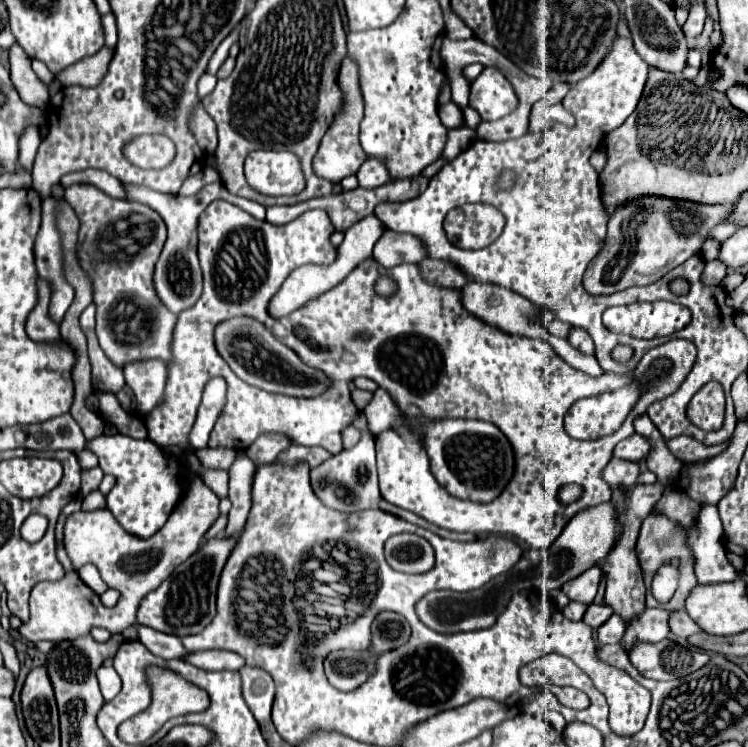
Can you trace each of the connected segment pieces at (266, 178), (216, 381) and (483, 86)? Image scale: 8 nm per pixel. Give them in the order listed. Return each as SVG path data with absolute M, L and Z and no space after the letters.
M259 150L245 160L245 174L249 186L269 196L299 194L305 188L301 162L293 152Z
M211 378L203 390L193 430L189 434L189 444L195 450L207 446L209 432L213 430L225 404L227 404L227 382L223 378Z
M485 68L481 76L471 82L469 106L473 106L483 122L499 120L515 110L517 96L511 82L497 70Z

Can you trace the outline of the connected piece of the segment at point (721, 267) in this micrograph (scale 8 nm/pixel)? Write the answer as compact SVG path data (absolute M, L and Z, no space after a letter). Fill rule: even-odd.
M711 260L711 262L707 262L707 268L703 270L703 276L701 276L701 280L705 282L705 284L709 284L709 286L713 286L713 284L719 284L725 276L727 276L727 264L725 262L721 262L721 260Z

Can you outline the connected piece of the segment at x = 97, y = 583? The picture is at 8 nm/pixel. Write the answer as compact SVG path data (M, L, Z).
M93 564L81 566L81 568L77 570L77 574L79 574L79 578L81 578L93 592L97 592L97 594L103 594L103 592L109 588L109 586L103 582L99 570L97 570Z

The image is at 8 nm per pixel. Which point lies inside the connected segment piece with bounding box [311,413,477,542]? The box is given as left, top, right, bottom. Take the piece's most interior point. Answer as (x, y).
(347, 482)

